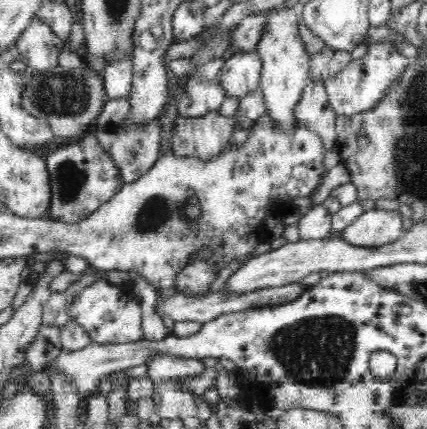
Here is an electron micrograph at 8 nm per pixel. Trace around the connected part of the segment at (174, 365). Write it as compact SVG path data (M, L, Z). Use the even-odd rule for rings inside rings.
M168 355L153 357L146 365L148 366L147 376L155 383L169 381L177 377L193 377L207 370L202 359Z

